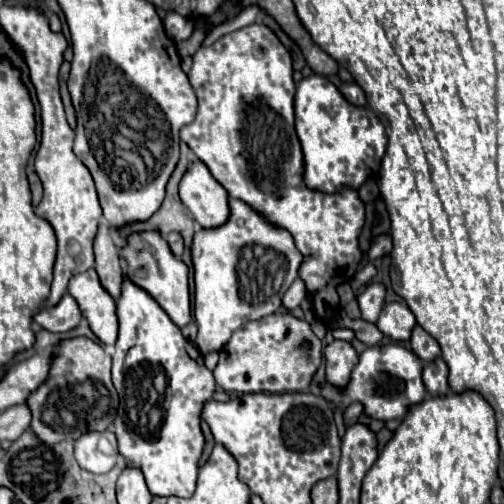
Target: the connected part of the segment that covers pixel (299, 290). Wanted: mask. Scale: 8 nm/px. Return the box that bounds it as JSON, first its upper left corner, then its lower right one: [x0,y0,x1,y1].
[283,279,305,313]

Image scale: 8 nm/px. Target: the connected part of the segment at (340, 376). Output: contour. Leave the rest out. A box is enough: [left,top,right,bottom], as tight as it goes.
[323,341,357,387]

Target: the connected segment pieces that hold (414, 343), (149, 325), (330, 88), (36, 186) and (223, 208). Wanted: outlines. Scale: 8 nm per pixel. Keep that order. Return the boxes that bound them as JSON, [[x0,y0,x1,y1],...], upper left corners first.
[[411,325,441,361],[113,277,213,497],[295,73,387,193],[27,169,43,205],[179,161,229,229]]

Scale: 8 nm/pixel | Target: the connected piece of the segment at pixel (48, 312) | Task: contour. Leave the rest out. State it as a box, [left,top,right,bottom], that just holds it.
[33,293,81,333]

